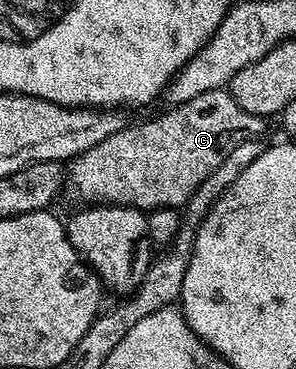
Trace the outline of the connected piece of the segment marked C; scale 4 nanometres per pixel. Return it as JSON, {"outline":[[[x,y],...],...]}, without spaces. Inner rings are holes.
{"outline":[[[226,89],[200,93],[200,97],[192,97],[192,101],[184,101],[166,110],[170,111],[156,116],[155,119],[146,119],[143,123],[132,124],[131,127],[130,124],[124,125],[119,131],[112,133],[112,137],[104,137],[104,141],[100,141],[100,145],[92,145],[92,149],[88,149],[82,155],[77,155],[75,159],[69,160],[68,166],[64,171],[65,194],[68,193],[72,198],[79,199],[79,204],[82,205],[135,207],[135,209],[143,213],[160,210],[162,207],[181,208],[190,200],[192,193],[196,193],[196,189],[204,181],[204,177],[208,177],[208,173],[212,173],[212,169],[216,169],[216,165],[220,165],[220,161],[224,161],[224,157],[228,157],[228,153],[232,153],[232,149],[236,149],[236,145],[261,136],[263,134],[261,131],[265,129],[267,123],[263,116],[253,115],[244,109],[240,109],[240,105],[236,105],[236,101],[230,96],[229,90]]]}

